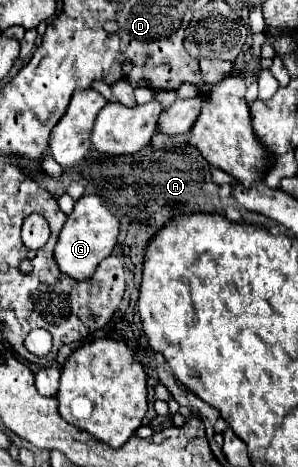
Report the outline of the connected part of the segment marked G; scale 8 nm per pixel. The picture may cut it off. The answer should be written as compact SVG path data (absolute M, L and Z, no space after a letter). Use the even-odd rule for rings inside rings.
M92 194L92 196L82 196L80 200L76 200L72 214L68 216L60 238L56 242L54 248L54 258L58 268L72 276L74 280L88 280L94 270L98 268L98 264L112 254L114 244L118 238L118 220L116 216L102 204L100 196Z

